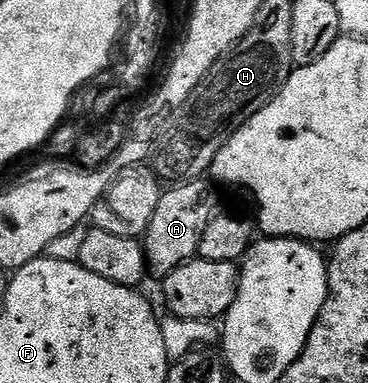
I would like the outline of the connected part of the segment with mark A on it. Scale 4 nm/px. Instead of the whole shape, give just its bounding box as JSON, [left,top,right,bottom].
[144,178,216,278]

